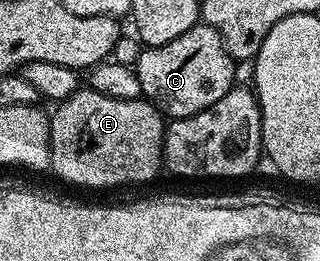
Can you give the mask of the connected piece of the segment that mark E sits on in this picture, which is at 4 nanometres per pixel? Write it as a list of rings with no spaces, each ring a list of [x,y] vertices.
[[[80,87],[76,92],[69,95],[55,106],[56,114],[51,114],[50,120],[50,145],[52,147],[51,172],[56,172],[64,181],[72,185],[85,185],[88,189],[112,189],[115,185],[136,185],[139,181],[152,181],[159,175],[164,165],[164,131],[166,128],[166,117],[161,110],[157,109],[151,101],[135,97],[134,99],[114,99],[110,95],[102,95],[90,87]]]

